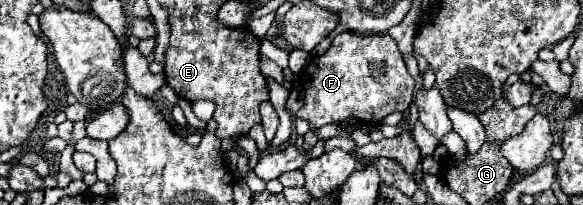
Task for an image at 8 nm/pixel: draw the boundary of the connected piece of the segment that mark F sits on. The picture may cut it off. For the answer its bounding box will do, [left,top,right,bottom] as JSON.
[296,31,414,129]

